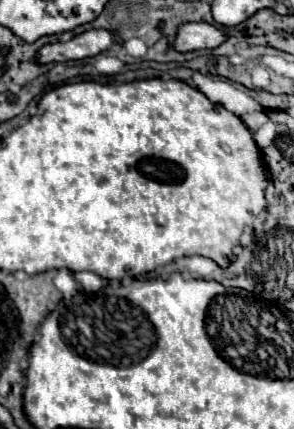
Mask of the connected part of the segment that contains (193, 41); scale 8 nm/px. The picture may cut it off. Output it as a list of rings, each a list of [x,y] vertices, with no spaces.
[[[185,23],[179,27],[175,37],[177,51],[195,51],[195,49],[215,49],[219,47],[227,35],[209,23]]]

